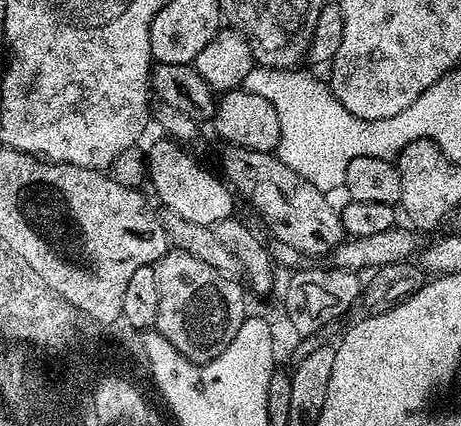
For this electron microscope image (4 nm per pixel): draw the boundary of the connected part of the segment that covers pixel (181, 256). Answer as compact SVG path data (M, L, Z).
M169 249L158 263L154 264L157 277L157 321L154 330L169 341L181 354L194 363L207 363L213 357L225 353L225 345L237 337L237 329L249 317L247 299L243 296L245 287L242 282L236 281L232 276L223 275L213 265L205 265L205 261L197 261L197 257L189 257L189 253Z

